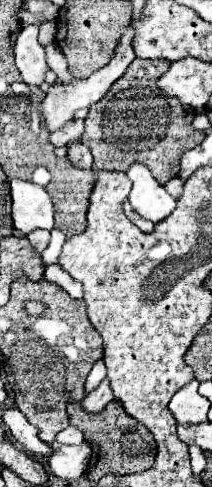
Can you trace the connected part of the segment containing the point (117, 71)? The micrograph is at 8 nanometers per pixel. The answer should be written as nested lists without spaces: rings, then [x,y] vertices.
[[[129,24],[129,26],[125,28],[125,32],[123,32],[123,36],[121,36],[121,40],[119,40],[119,44],[117,44],[117,48],[115,48],[115,54],[113,54],[113,58],[111,58],[111,62],[109,62],[107,66],[103,66],[101,70],[97,70],[97,72],[91,74],[89,78],[73,80],[71,84],[53,84],[53,86],[47,90],[47,96],[45,96],[43,102],[41,102],[41,114],[43,114],[43,118],[45,118],[45,126],[47,126],[49,132],[55,132],[55,130],[63,128],[63,126],[73,118],[73,112],[75,112],[75,110],[79,110],[79,108],[89,108],[91,104],[95,104],[97,100],[101,100],[101,98],[109,92],[111,84],[113,84],[117,78],[121,78],[121,74],[125,74],[127,66],[129,66],[129,64],[133,62],[133,58],[135,58],[133,38],[135,38],[135,28],[133,28],[133,24]]]

